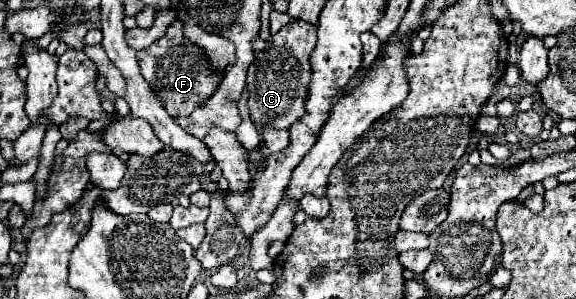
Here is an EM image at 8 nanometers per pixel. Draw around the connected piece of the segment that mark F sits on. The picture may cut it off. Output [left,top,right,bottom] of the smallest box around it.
[138,19,220,117]

